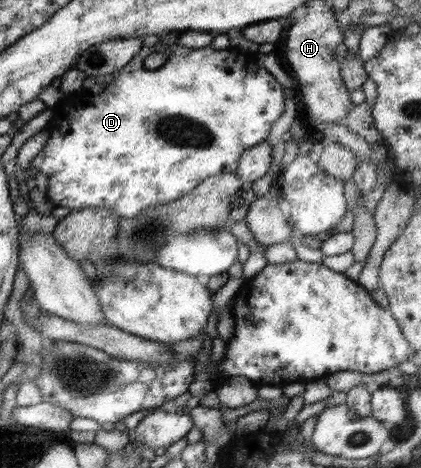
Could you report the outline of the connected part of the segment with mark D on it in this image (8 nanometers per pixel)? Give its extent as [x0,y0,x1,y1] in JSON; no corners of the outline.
[31,42,285,217]

